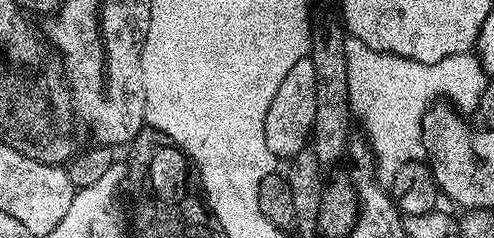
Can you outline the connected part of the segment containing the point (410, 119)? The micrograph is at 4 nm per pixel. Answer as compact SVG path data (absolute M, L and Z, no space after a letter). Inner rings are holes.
M352 36L347 37L345 55L349 67L351 108L358 124L360 121L367 132L365 140L375 157L378 180L390 182L405 163L418 161L424 156L423 120L433 102L439 99L439 89L451 93L451 81L443 81L443 77L455 77L455 73L447 73L439 62L421 63L377 49L369 53L367 44ZM367 56L371 56L371 73L367 70Z

